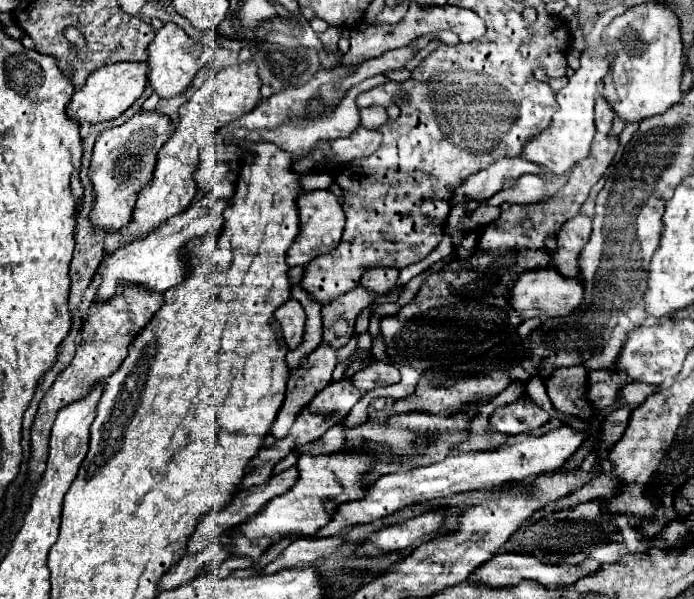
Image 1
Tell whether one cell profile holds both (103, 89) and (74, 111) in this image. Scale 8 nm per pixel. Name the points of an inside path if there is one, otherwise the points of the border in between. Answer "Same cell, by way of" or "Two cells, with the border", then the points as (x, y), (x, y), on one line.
Same cell, by way of (96, 89), (74, 107)

